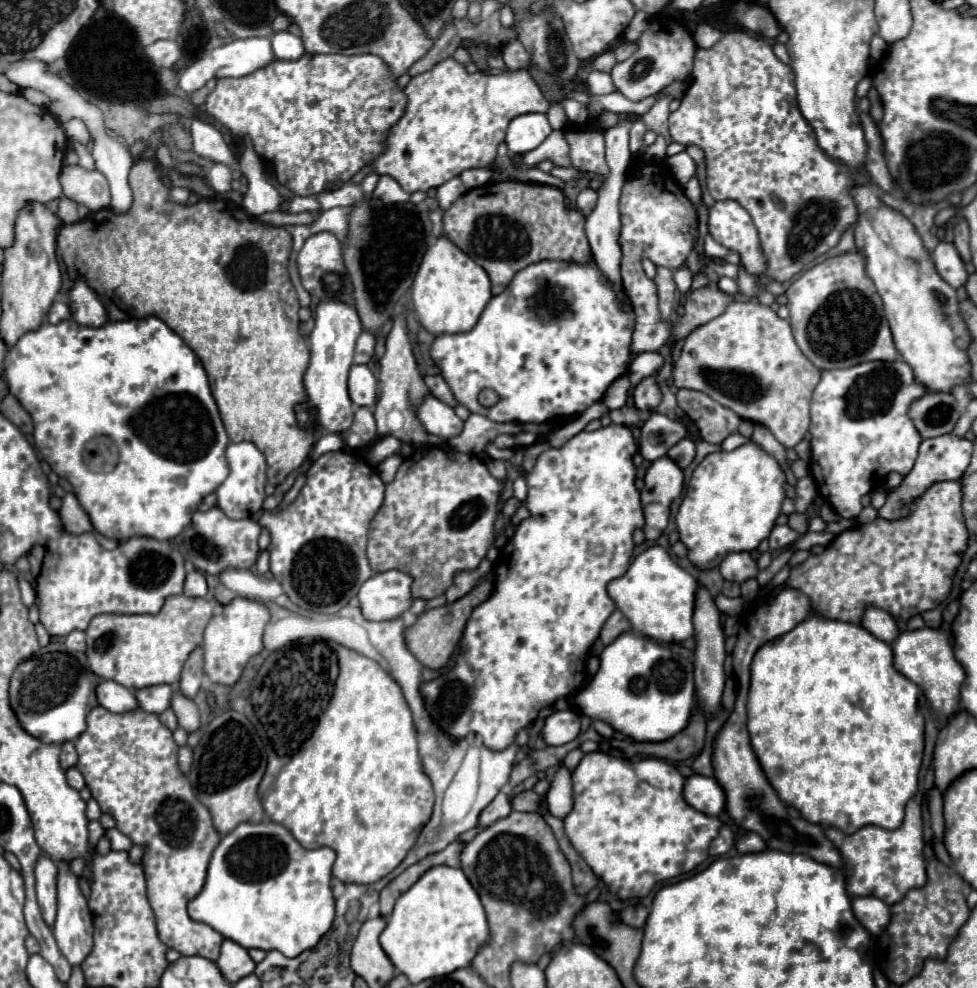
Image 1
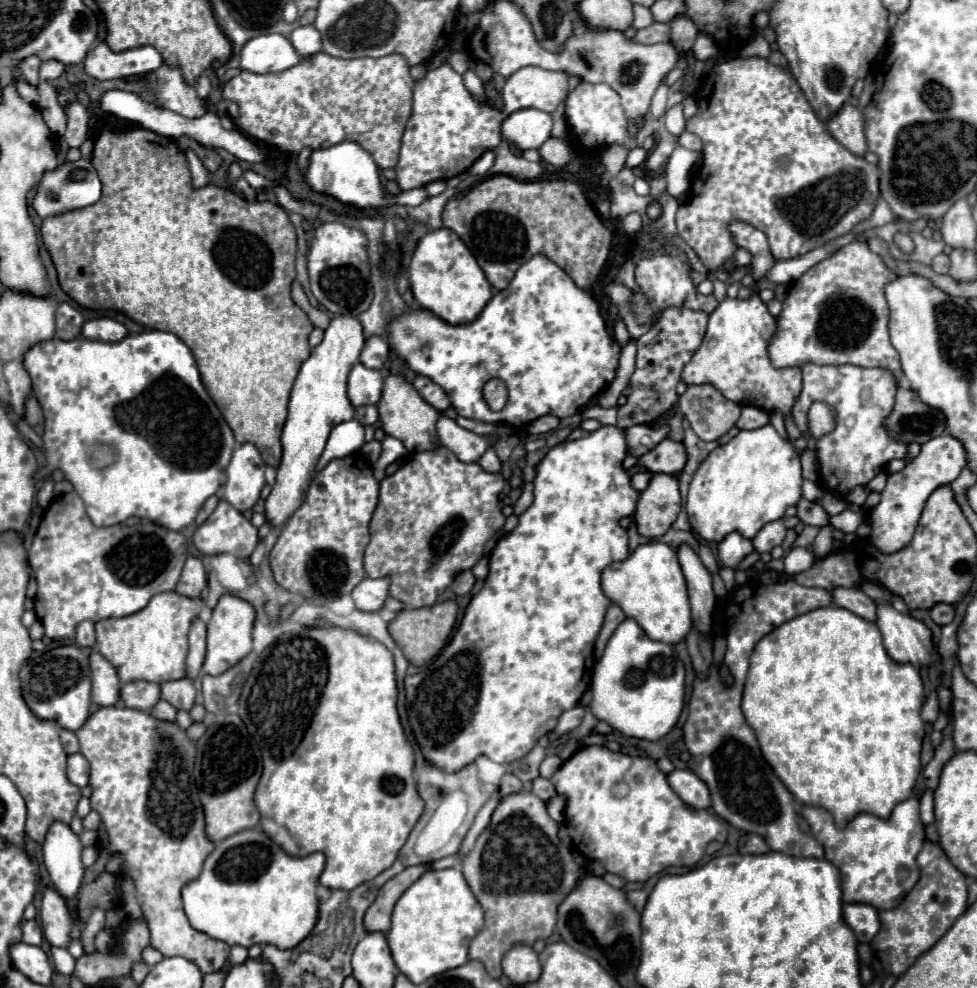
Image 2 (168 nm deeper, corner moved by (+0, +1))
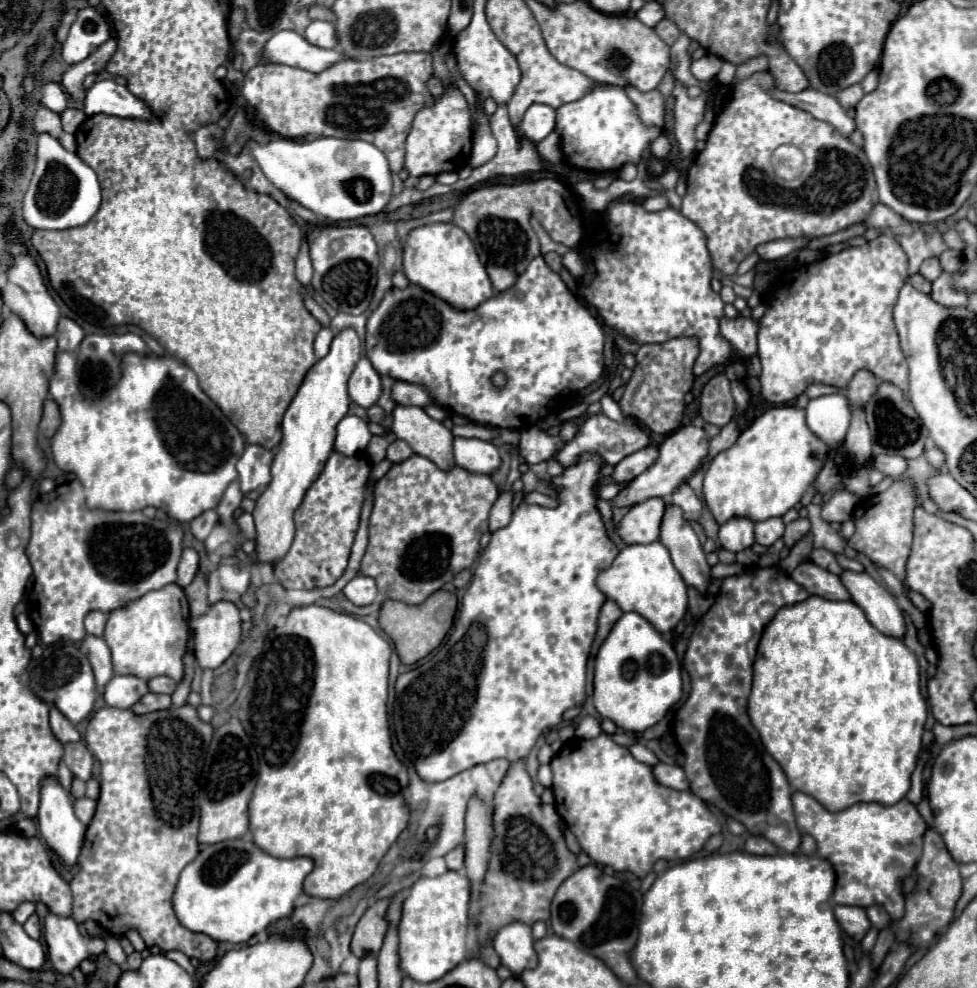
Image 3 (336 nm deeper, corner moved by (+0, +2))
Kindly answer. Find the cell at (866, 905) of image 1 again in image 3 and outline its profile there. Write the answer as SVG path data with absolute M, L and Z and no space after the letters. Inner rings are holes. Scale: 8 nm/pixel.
M836 905L834 907L834 915L840 923L840 927L844 929L846 935L850 935L856 941L862 941L864 935L868 933L868 929L872 927L864 907L848 907L848 905Z

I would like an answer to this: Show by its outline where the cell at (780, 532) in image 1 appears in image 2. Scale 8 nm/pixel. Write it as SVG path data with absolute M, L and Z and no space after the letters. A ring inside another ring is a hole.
M774 520L774 522L768 522L754 538L754 548L762 554L762 552L770 552L774 546L780 546L782 540L786 536L786 526L782 520Z

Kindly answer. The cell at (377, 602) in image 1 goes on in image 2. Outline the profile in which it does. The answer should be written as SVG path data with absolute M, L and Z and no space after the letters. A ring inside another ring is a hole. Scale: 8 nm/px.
M364 578L354 590L352 600L358 610L362 612L376 612L382 608L384 600L388 596L388 578Z

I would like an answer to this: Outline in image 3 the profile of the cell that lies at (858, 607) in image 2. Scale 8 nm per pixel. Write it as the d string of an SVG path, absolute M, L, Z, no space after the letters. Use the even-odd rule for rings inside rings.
M812 561L800 563L792 571L792 579L808 589L810 595L818 595L830 601L850 601L850 593L838 575L814 565Z

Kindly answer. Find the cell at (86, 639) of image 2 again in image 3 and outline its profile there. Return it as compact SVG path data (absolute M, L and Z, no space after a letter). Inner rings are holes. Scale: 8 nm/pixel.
M92 611L86 615L86 635L96 635L96 637L102 637L102 631L104 631L104 623L106 623L106 613L100 613L100 611Z

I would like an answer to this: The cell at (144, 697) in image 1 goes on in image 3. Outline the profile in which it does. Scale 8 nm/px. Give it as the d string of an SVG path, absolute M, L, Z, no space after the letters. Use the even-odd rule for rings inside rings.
M116 675L110 679L104 691L104 701L110 707L118 709L130 709L134 703L138 703L146 693L148 693L148 683L140 677L132 675Z

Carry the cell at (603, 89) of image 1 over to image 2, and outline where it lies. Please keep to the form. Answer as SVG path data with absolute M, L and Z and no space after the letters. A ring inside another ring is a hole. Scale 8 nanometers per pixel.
M580 82L570 92L570 96L566 100L566 120L568 120L574 136L588 150L606 148L606 146L612 146L612 144L622 144L628 150L638 146L636 136L628 136L628 120L626 120L624 110L622 110L620 96L608 84Z

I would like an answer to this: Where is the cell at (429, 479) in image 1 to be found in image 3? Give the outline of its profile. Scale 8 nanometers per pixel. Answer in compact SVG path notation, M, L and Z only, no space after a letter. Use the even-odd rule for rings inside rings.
M412 455L410 459L402 461L402 463L394 463L392 469L378 481L376 489L374 489L374 509L372 509L372 515L370 515L370 543L368 543L368 549L362 557L362 563L360 563L360 573L362 575L368 575L372 579L376 579L376 585L378 585L378 593L382 599L396 599L396 601L402 601L402 603L408 603L408 605L420 605L424 603L434 591L438 591L444 583L452 581L456 573L460 573L462 569L468 569L474 565L476 557L478 557L478 543L480 543L480 537L488 531L488 515L490 515L490 509L492 505L496 503L500 491L496 487L496 483L492 481L490 475L476 475L476 473L470 473L458 465L454 465L452 469L440 469L436 467L430 459L422 457L422 455Z

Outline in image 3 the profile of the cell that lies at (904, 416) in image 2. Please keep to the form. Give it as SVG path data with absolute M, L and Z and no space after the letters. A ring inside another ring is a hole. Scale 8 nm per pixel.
M880 381L876 395L870 399L870 403L866 407L866 419L868 419L870 431L872 431L874 455L886 453L886 455L902 455L906 459L914 459L914 457L922 455L924 445L928 441L928 429L922 425L910 399L896 385Z

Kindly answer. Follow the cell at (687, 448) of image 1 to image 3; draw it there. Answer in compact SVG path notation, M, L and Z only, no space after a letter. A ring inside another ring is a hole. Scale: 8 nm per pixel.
M648 445L648 447L644 447L644 451L636 451L636 455L628 455L626 459L622 459L616 465L612 477L618 483L620 481L632 481L640 473L644 473L648 467L652 467L656 459L658 459L658 447Z

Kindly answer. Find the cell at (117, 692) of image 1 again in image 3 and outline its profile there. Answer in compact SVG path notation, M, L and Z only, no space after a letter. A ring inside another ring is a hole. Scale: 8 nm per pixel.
M88 635L88 637L82 641L80 651L84 651L84 655L88 657L88 661L90 661L92 669L94 669L94 677L96 677L96 687L98 687L98 691L104 693L106 683L114 677L108 645L104 643L102 637L92 637L92 635Z

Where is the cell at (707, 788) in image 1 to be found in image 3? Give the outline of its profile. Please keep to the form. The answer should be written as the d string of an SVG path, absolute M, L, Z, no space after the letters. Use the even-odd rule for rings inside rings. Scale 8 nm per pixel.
M658 763L654 767L654 777L660 785L676 789L676 791L688 791L690 783L684 775L684 769L678 765L666 765L666 763Z

